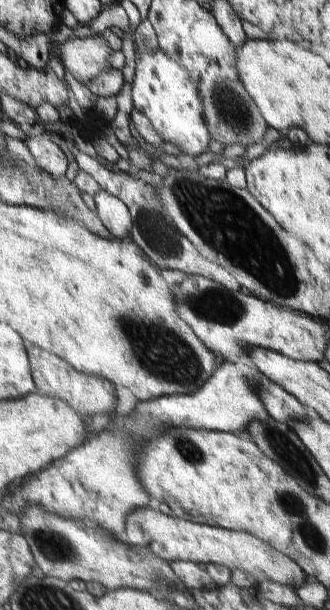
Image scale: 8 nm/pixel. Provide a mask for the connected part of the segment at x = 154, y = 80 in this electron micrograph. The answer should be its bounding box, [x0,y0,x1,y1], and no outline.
[130,47,214,157]

